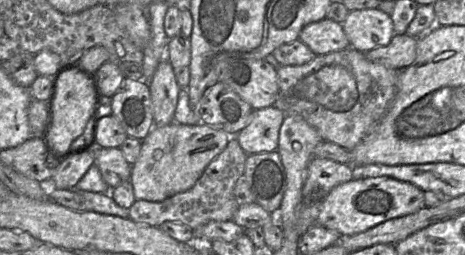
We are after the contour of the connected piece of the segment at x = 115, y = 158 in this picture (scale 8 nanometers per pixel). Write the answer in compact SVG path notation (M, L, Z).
M95 146L90 151L92 151L94 149L95 149L95 163L94 164L98 167L98 169L100 170L100 173L102 175L103 180L106 182L106 184L110 188L115 188L115 187L119 186L120 184L122 184L123 182L130 180L131 166L132 165L130 165L125 160L120 148L98 148L97 146Z

